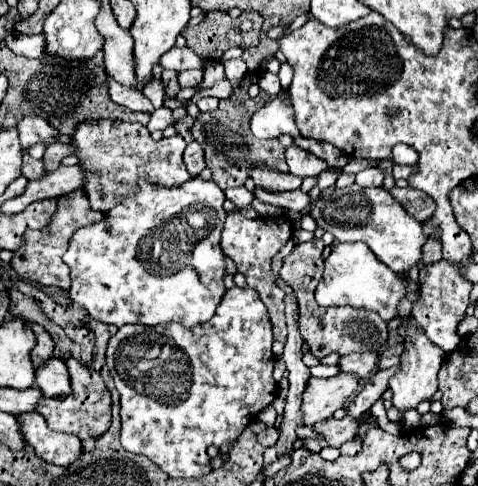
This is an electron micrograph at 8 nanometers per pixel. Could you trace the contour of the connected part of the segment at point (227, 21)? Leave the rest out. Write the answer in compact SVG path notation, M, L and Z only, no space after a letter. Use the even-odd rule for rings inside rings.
M209 12L199 26L191 28L191 32L185 32L183 36L187 38L187 46L203 60L217 60L233 46L257 46L259 38L249 38L249 32L239 30L239 26L241 20L233 20L227 12Z

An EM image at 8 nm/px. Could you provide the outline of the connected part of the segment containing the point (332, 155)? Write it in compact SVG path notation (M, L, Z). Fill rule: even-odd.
M297 138L295 144L297 144L299 148L303 148L303 150L309 150L309 152L315 154L317 158L325 160L325 162L327 162L329 166L333 166L333 168L343 168L343 166L347 164L345 158L341 156L341 152L339 152L335 146L327 144L327 142L317 142L317 140L311 140L311 138Z

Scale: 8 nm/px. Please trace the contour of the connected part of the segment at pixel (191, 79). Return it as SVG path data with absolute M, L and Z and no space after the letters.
M185 70L179 74L179 84L185 88L185 86L199 86L203 80L203 70Z

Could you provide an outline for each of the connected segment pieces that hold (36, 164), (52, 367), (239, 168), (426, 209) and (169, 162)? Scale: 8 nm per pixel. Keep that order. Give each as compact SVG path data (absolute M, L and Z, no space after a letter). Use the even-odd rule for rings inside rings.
M25 158L25 162L23 162L23 176L27 176L29 180L39 180L39 178L43 178L43 176L45 176L43 162L41 162L41 160Z
M51 358L45 366L37 368L37 386L47 398L63 398L71 394L69 370L63 360Z
M239 88L231 98L221 100L219 108L215 112L203 112L195 118L195 124L191 128L195 140L203 146L205 150L205 162L213 172L213 180L217 182L217 186L221 186L223 190L227 188L235 188L235 186L243 186L245 180L249 178L249 172L253 166L267 166L267 168L275 168L279 172L289 172L287 162L285 162L285 146L277 140L257 140L253 138L251 130L249 130L249 122L251 116L263 108L265 102L261 96L251 98L247 94L247 90Z
M395 186L389 192L405 206L405 210L409 210L409 214L413 214L421 222L427 222L437 208L435 200L423 190L417 190L417 188L411 188L411 186L407 186L407 188L397 188Z
M97 120L81 122L81 126L77 126L77 134L73 136L73 144L77 146L75 154L87 172L87 198L91 208L99 212L109 212L125 196L137 192L137 180L145 180L163 188L173 188L191 180L183 164L183 150L187 144L179 134L155 142L149 130L137 122Z

